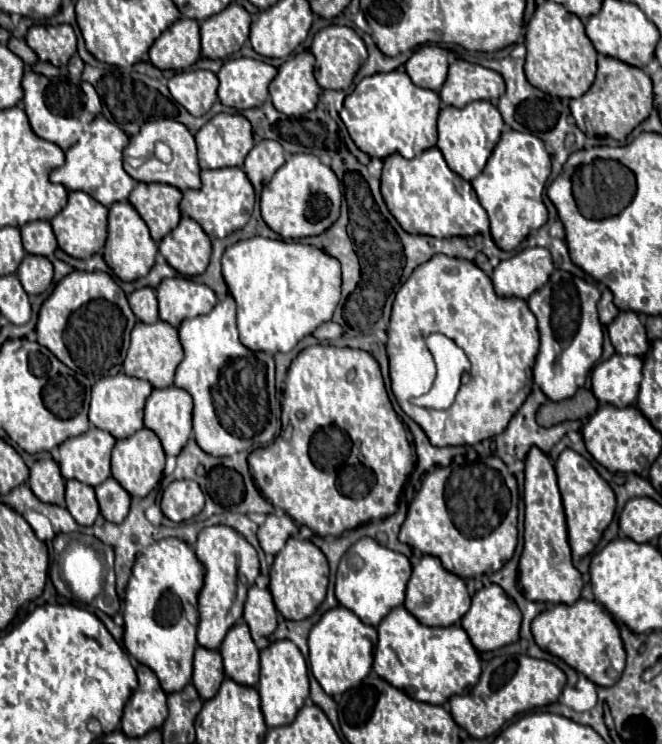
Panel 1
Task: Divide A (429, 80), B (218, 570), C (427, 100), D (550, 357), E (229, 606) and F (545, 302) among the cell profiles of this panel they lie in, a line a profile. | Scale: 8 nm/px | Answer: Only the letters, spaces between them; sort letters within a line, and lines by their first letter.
A
B E
C
D F

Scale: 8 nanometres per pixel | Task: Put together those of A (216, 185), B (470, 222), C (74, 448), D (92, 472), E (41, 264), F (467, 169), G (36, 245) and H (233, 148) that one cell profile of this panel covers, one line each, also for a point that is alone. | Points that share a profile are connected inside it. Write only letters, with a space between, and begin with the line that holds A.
A
B
C D
E
F
G
H

